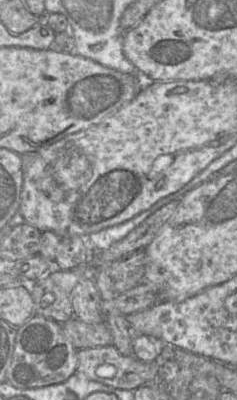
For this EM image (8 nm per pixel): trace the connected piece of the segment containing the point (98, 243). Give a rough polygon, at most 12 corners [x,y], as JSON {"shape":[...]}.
{"shape":[[156,203],[132,219],[86,236],[92,251],[109,248],[155,213]]}

